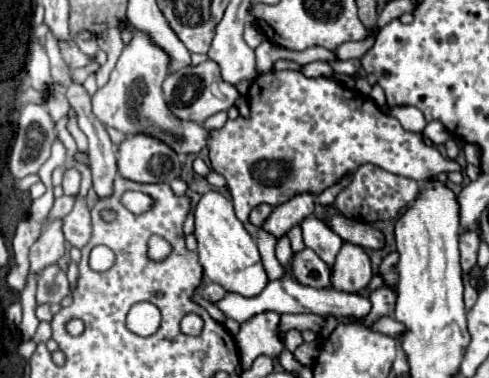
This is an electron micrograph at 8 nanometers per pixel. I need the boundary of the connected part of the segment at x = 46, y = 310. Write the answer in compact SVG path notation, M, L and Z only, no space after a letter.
M46 303L46 305L38 305L36 307L36 317L40 319L40 321L52 321L52 317L54 317L54 313L58 313L60 311L60 305L54 305L54 303Z

